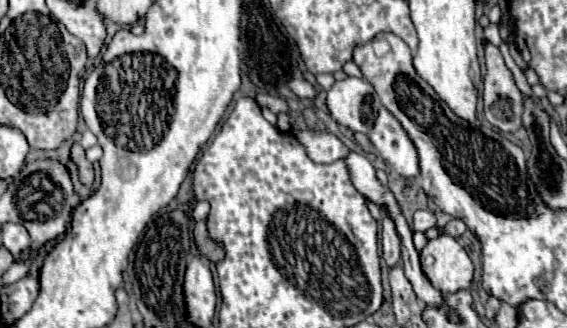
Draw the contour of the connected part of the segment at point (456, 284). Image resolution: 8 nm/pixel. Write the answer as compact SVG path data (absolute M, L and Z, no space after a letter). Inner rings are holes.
M440 234L420 252L421 268L436 290L452 294L472 284L474 266L456 238Z

